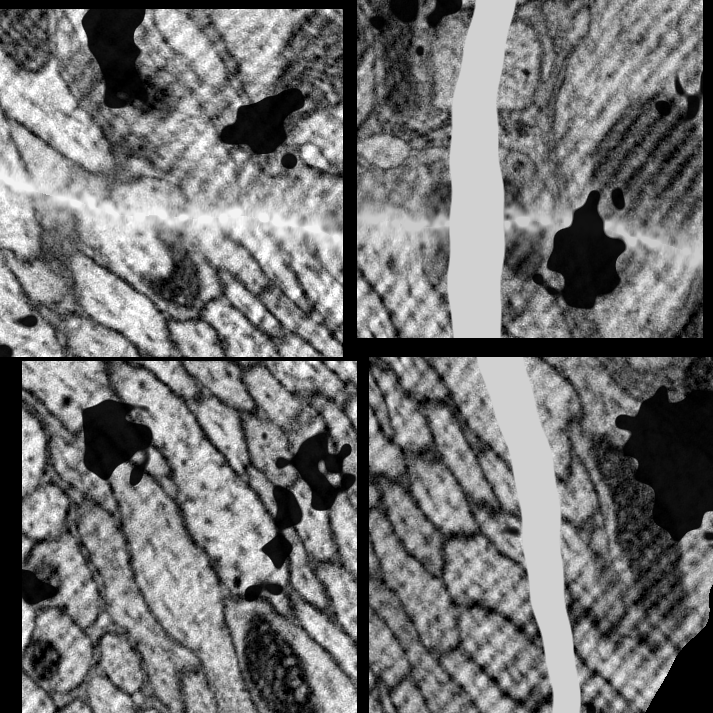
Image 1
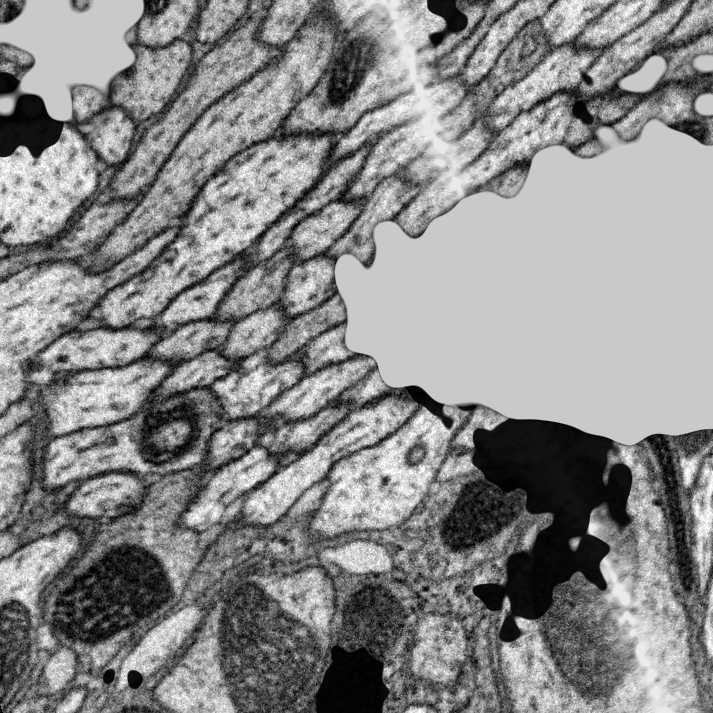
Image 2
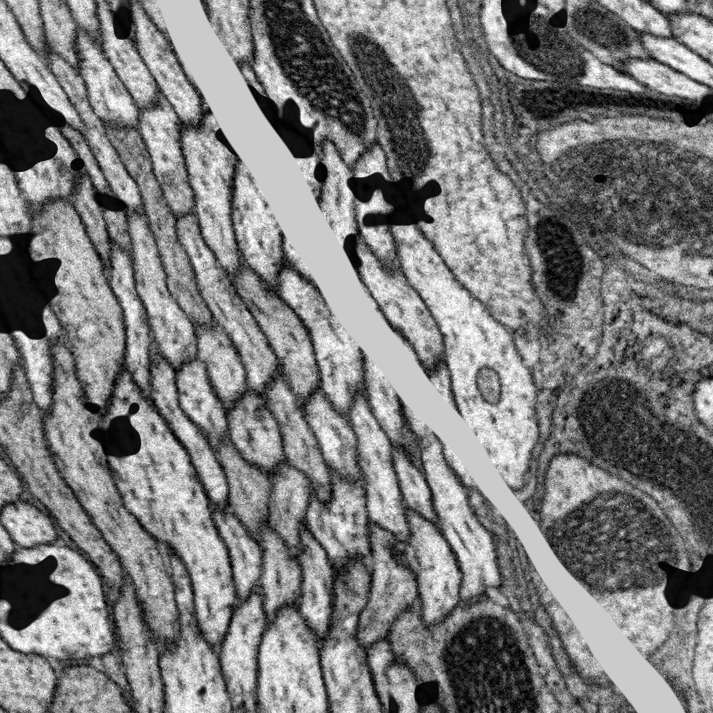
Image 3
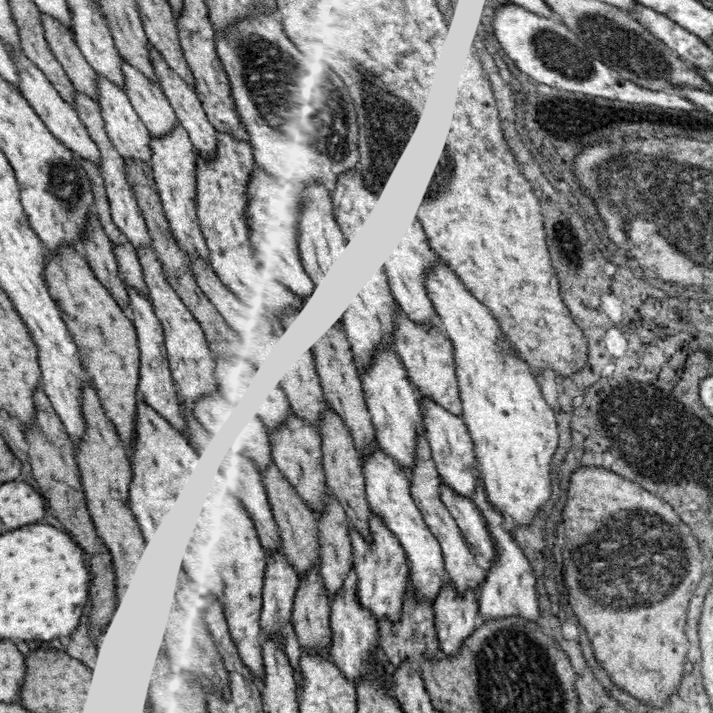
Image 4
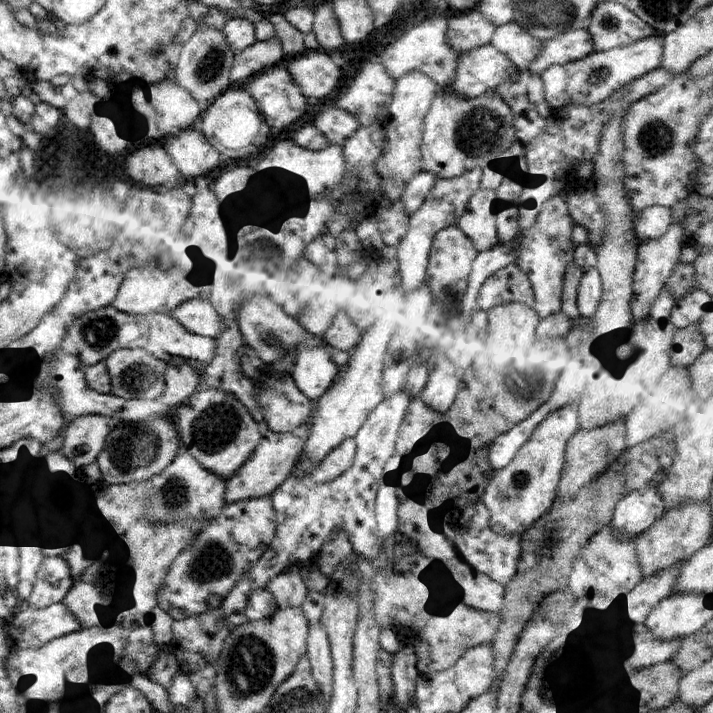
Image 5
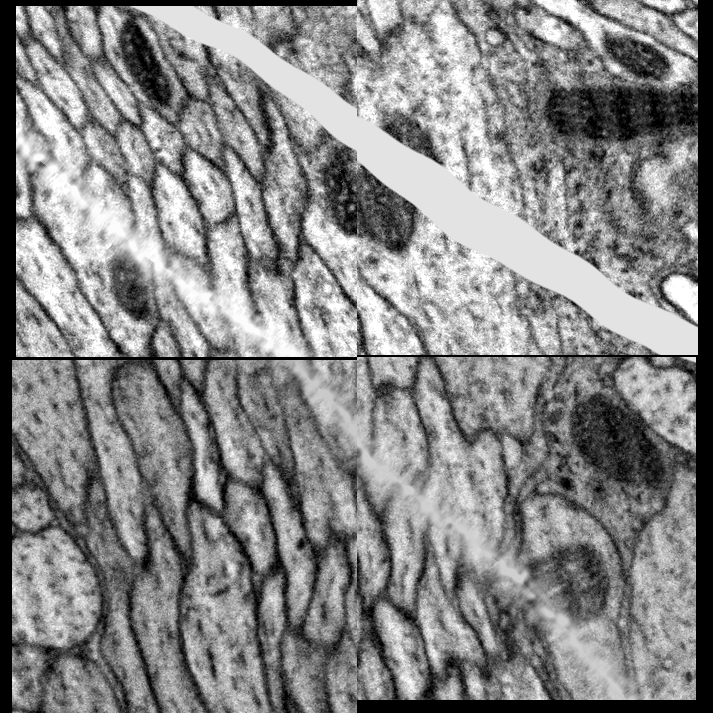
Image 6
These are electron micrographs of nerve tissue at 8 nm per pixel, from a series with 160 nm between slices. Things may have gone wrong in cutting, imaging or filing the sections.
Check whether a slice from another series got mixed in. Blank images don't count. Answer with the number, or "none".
5

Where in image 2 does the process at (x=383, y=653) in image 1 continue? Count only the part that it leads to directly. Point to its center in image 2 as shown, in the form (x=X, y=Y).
(x=394, y=149)

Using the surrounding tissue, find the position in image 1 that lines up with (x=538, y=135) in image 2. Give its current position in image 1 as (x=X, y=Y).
(x=468, y=606)

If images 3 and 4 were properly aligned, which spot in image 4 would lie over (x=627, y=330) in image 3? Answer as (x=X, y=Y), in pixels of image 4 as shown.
(x=637, y=339)

